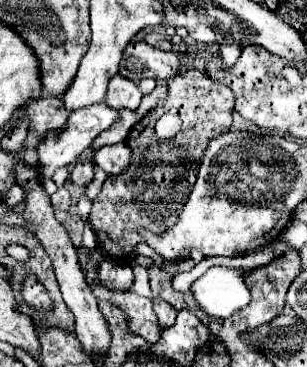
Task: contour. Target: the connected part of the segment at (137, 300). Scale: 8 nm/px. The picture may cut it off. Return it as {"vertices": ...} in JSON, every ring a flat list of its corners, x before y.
{"vertices":[[91,285,91,289,93,289,97,299,111,301,113,305,117,305,125,313,129,329,135,335,145,337,149,343,159,341,159,323,157,323,151,299,139,297,135,293,111,293,111,291,99,289,95,285]]}

